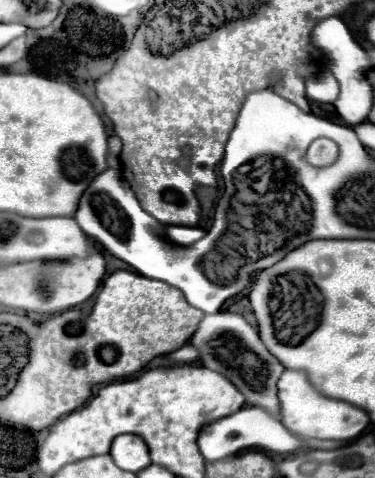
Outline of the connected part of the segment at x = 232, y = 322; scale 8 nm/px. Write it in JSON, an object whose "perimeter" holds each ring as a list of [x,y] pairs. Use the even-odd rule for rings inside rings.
{"perimeter":[[[226,310],[216,314],[206,314],[192,336],[192,344],[200,352],[200,362],[206,368],[224,374],[246,396],[248,404],[262,406],[262,408],[266,404],[268,412],[280,416],[276,382],[284,372],[284,366],[266,350],[258,332],[244,320],[244,316],[232,314]]]}

